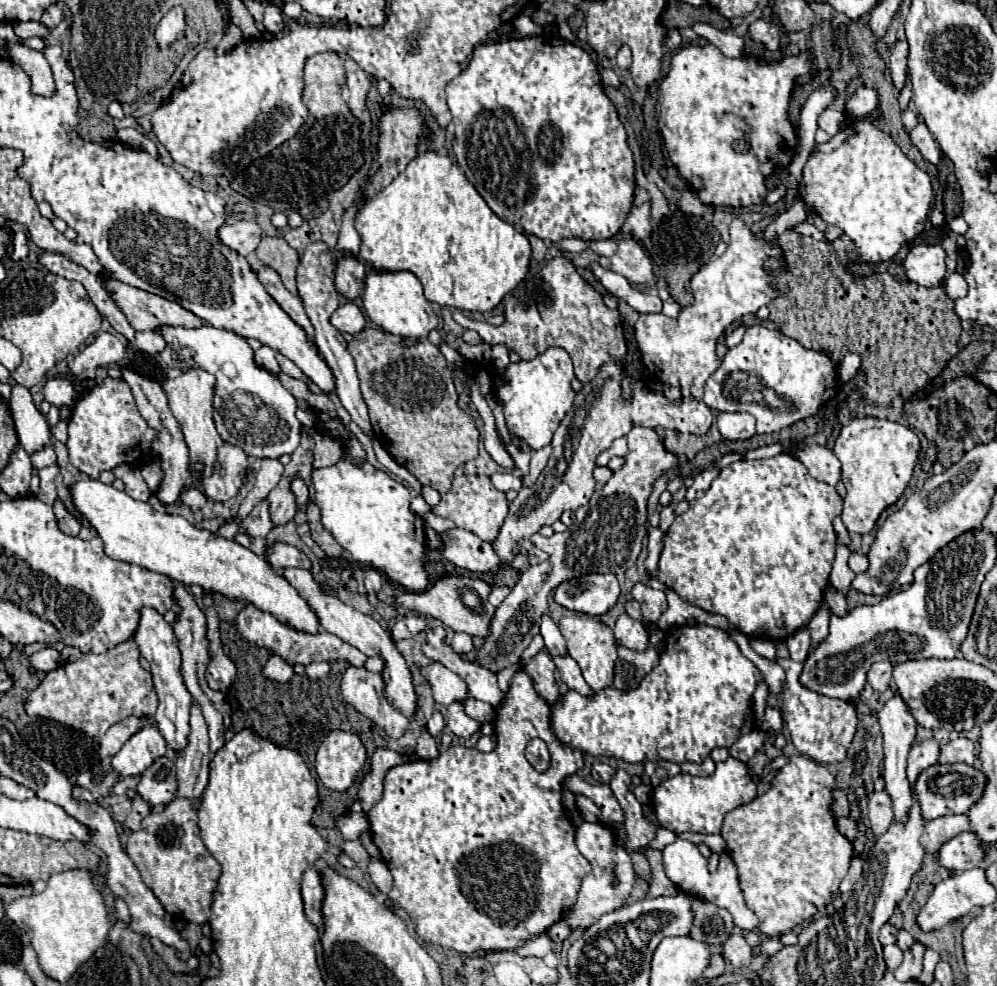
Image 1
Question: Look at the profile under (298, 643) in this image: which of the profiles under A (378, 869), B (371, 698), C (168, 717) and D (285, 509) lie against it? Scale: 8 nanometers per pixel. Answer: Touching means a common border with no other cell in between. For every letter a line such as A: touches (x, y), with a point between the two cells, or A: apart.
A: apart
B: touches (356, 666)
C: apart
D: apart

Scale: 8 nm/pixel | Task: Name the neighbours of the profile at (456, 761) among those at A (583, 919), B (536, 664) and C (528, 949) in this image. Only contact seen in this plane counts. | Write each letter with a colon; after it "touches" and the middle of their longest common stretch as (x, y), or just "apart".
A: touches (584, 876)
B: touches (534, 688)
C: touches (530, 939)

